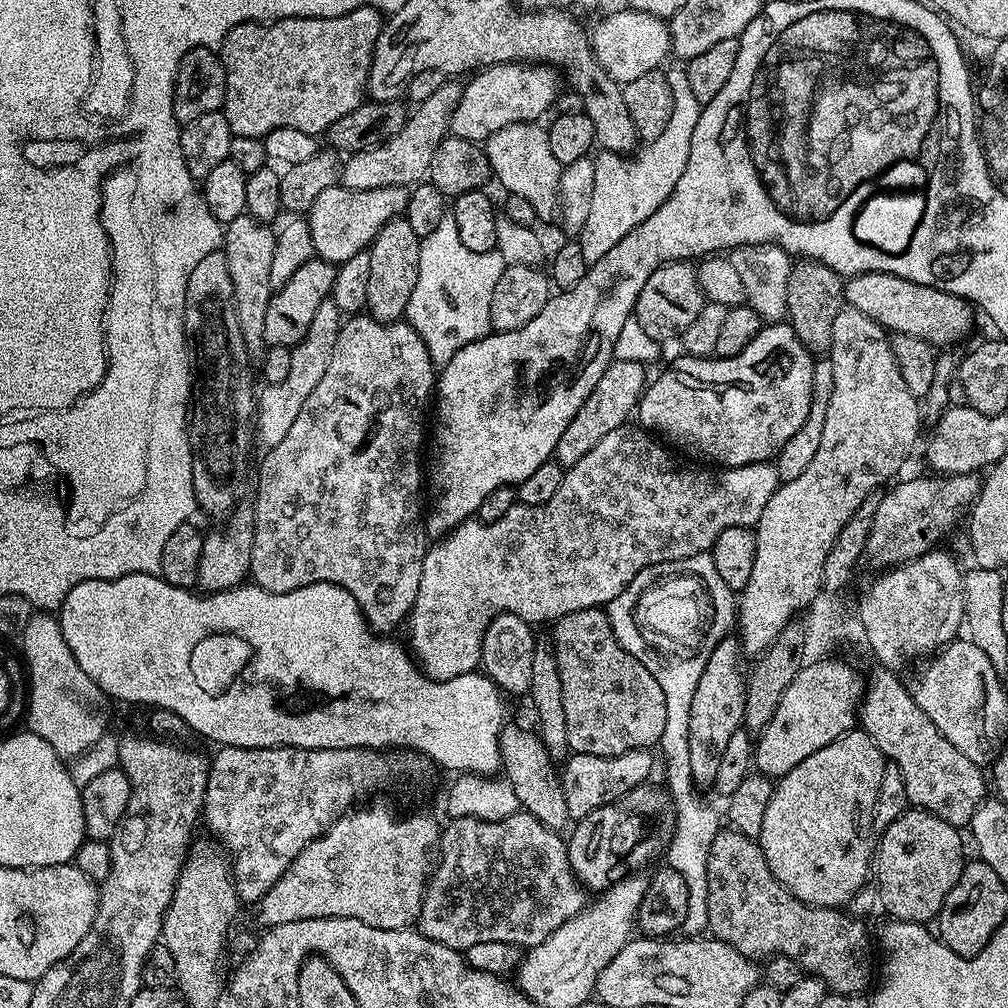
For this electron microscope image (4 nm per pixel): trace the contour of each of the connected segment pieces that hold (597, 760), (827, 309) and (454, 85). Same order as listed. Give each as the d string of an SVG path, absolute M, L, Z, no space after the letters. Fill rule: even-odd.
M647 748L626 750L626 754L617 756L569 755L563 761L565 764L564 770L562 766L562 783L566 794L566 810L570 810L572 820L580 820L586 814L622 798L639 784L649 783L648 775L652 772L652 755L653 753Z
M804 260L793 263L790 282L786 286L786 302L788 303L787 323L790 331L813 354L828 354L832 351L834 338L834 318L838 318L840 309L845 307L845 281L841 273L830 266L821 264L819 260Z
M445 79L444 84L426 102L415 105L407 115L405 125L389 140L361 152L351 153L343 161L339 183L354 190L378 190L386 186L408 188L425 179L434 159L434 150L449 135L448 123L464 93L464 84L459 79Z

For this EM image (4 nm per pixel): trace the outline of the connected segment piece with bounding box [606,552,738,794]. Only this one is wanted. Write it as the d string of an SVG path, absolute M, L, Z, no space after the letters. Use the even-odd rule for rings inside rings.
M699 552L685 560L671 560L665 564L650 566L647 572L638 573L625 586L623 596L619 596L615 602L607 605L606 611L610 626L616 629L618 642L623 644L624 649L631 652L634 658L638 658L642 662L642 666L646 666L646 670L650 670L650 674L654 674L654 678L658 678L658 686L662 686L662 690L666 694L666 730L658 752L664 755L664 766L672 772L673 782L685 783L687 792L692 794L697 792L698 785L688 774L688 751L690 750L688 707L694 698L694 686L698 686L698 678L702 678L702 666L706 666L706 658L700 656L700 660L688 660L688 664L672 664L672 668L668 668L668 664L660 664L660 660L656 660L656 656L652 656L652 652L644 652L644 644L640 644L640 636L636 636L636 628L632 628L632 600L636 600L636 592L640 592L640 588L650 586L650 582L658 582L658 577L664 576L664 572L678 570L680 565L688 568L688 572L697 572L712 582L712 589L716 595L716 628L712 628L712 640L721 640L723 636L729 635L733 631L734 621L738 616L738 604L734 599L733 589L728 588L726 582L722 582L722 577L718 575L718 570L714 566L714 558L708 552Z

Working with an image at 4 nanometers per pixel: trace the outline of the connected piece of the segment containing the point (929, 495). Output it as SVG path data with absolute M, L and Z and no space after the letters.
M927 475L904 480L901 484L893 483L887 489L889 492L881 495L878 510L874 513L870 538L864 547L866 560L869 560L876 570L887 570L907 564L909 560L916 560L922 554L933 551L939 545L936 543L960 519L961 523L976 503L976 495L979 494L982 483L979 475Z

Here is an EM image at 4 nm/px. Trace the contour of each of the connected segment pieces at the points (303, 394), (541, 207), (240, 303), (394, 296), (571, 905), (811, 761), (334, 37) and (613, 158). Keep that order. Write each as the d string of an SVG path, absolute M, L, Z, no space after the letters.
M331 298L324 300L322 306L318 306L318 314L314 314L314 322L310 322L310 330L306 330L306 338L298 342L292 349L290 358L290 371L286 379L277 384L264 384L259 389L256 397L256 418L254 421L254 432L264 446L271 446L282 442L294 418L302 410L302 402L310 398L314 386L322 382L322 374L326 374L326 366L330 366L330 354L334 354L334 342L338 342L342 314L338 306L334 306Z
M529 122L527 124L511 124L502 126L494 134L490 134L482 144L484 153L488 156L488 167L494 180L497 180L505 193L512 193L519 197L526 198L534 206L537 214L537 221L556 220L560 210L560 174L562 166L558 158L554 158L554 153L550 150L550 138L548 129L543 123Z
M247 214L234 218L222 232L222 251L226 266L230 266L230 282L234 286L234 306L238 314L238 326L246 342L249 357L263 357L266 351L264 331L266 330L266 306L274 289L270 282L270 261L274 258L275 231L267 223Z
M403 218L386 222L386 226L382 226L382 230L378 230L372 239L372 246L367 249L370 254L370 286L366 293L366 312L378 322L395 324L404 316L410 294L414 294L414 282L418 282L421 239L421 236L414 234L410 222Z
M521 810L501 820L479 820L473 816L467 816L457 820L449 819L447 823L448 825L446 823L443 825L440 834L438 859L431 869L428 883L424 889L424 901L418 921L418 930L426 938L457 950L467 950L478 942L506 942L507 944L517 944L520 949L527 950L535 944L541 944L546 938L550 938L550 934L554 934L554 930L558 930L558 926L562 926L567 920L574 918L586 906L586 899L584 900L586 892L572 872L565 837L561 833L552 832L546 826L542 826L542 822L538 822L538 818L534 818L529 812Z
M853 730L775 781L758 843L776 881L804 904L839 909L865 887L874 860L872 815L885 759L864 731Z
M355 8L350 14L334 18L295 16L234 26L218 48L226 74L226 98L222 111L226 122L230 122L233 136L263 138L270 134L270 130L278 130L282 126L302 130L302 134L314 137L326 133L338 118L365 103L368 75L381 27L379 8Z
M667 69L665 76L674 105L666 130L662 130L658 138L647 141L644 149L641 147L635 154L601 151L600 156L595 157L594 199L590 205L590 215L578 233L578 243L589 265L598 262L606 250L622 242L622 238L630 234L634 226L646 222L646 218L650 218L650 214L654 214L654 210L658 210L658 206L670 198L674 186L678 186L678 178L682 178L682 170L686 170L686 158L690 158L690 138L694 134L694 126L698 126L702 106L698 98L694 98L687 69Z

